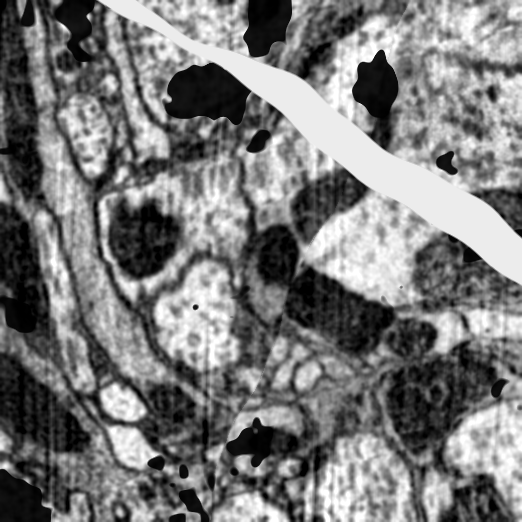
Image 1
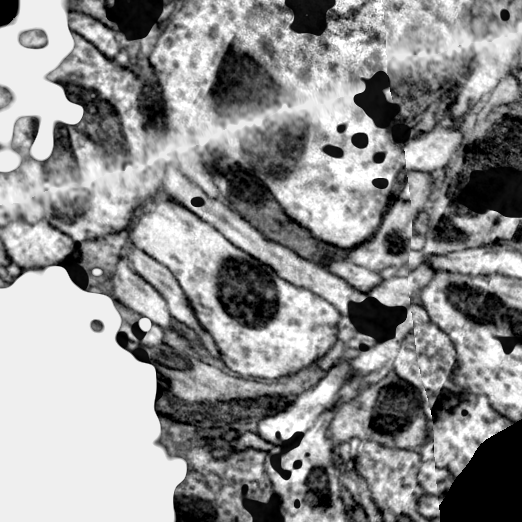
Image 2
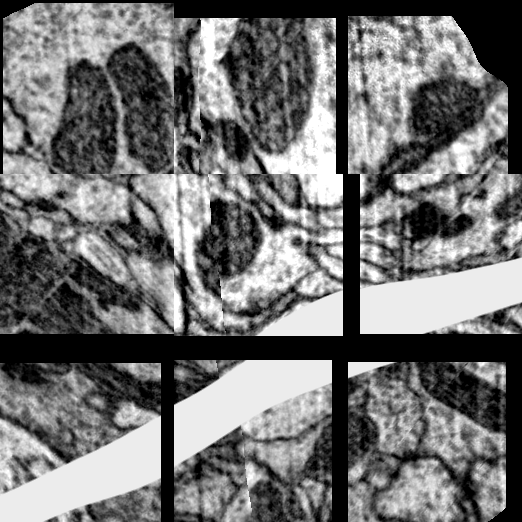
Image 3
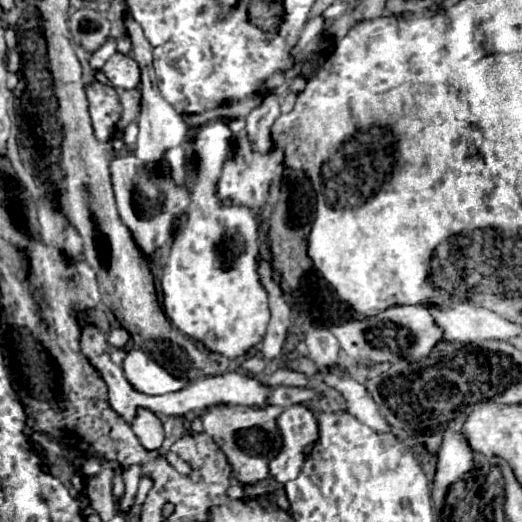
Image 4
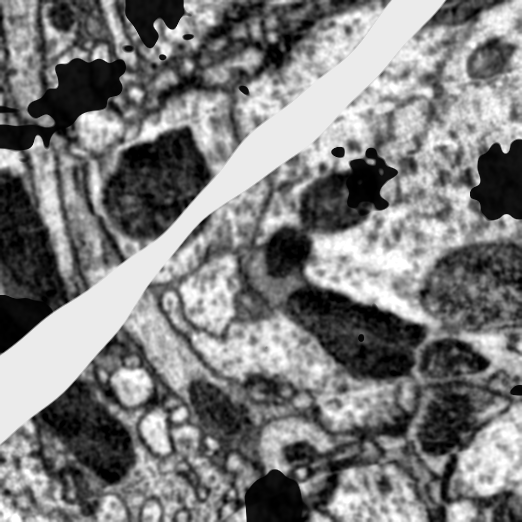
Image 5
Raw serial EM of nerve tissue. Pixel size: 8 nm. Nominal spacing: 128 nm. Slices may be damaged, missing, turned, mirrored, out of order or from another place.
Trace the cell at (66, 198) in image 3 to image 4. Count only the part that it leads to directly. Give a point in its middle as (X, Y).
(124, 73)

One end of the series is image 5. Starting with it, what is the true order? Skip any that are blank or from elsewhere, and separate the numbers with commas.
5, 1, 4, 2, 3

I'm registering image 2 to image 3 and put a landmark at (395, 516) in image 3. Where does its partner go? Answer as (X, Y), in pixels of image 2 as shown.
(455, 456)

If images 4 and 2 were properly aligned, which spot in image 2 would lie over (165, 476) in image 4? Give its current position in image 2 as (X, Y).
(365, 490)

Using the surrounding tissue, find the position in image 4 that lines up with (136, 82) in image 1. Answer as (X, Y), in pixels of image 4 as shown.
(145, 58)

